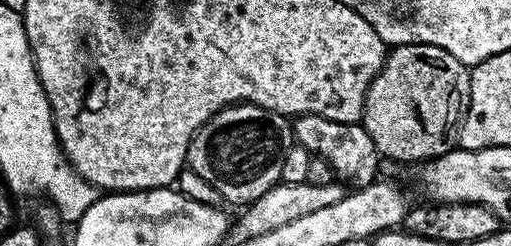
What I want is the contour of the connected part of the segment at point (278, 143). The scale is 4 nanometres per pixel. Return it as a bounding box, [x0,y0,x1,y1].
[186,103,296,207]

